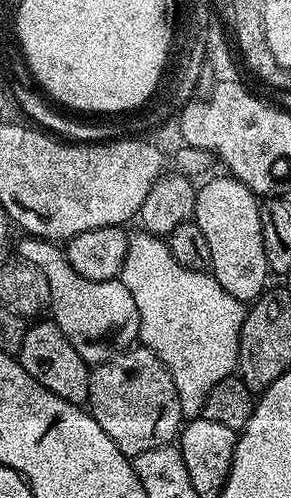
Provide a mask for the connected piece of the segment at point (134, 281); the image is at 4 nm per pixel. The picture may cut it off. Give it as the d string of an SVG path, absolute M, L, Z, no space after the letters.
M147 233L133 234L128 241L128 252L126 253L126 261L122 265L119 273L120 282L126 285L126 289L130 289L130 297L134 297L134 305L138 305L138 313L140 314L140 338L139 342L157 355L158 360L170 373L173 378L174 385L177 389L177 400L180 402L180 411L185 420L195 419L203 412L204 402L206 401L206 393L210 393L210 389L214 389L214 385L218 385L218 381L229 378L237 370L240 361L240 330L244 324L244 316L246 314L245 304L240 303L234 297L230 297L230 293L226 293L226 289L222 289L222 285L218 285L218 281L208 271L191 271L182 265L178 265L178 261L174 261L174 257L170 253L167 242L163 238L150 235Z

